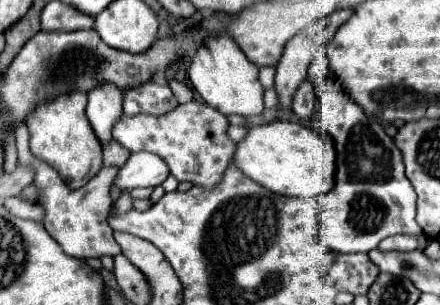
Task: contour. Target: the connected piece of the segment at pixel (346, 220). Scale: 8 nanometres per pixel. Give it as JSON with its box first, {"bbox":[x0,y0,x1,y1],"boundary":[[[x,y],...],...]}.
{"bbox":[320,79,422,253],"boundary":[[[328,79],[322,87],[320,113],[326,135],[334,141],[336,149],[336,177],[334,187],[320,195],[320,239],[336,253],[368,253],[378,247],[386,237],[408,233],[422,235],[420,225],[416,223],[416,191],[404,175],[404,163],[400,161],[400,149],[394,141],[380,129],[378,123],[372,123],[370,117],[354,103],[350,97],[336,85],[334,79]]]}

